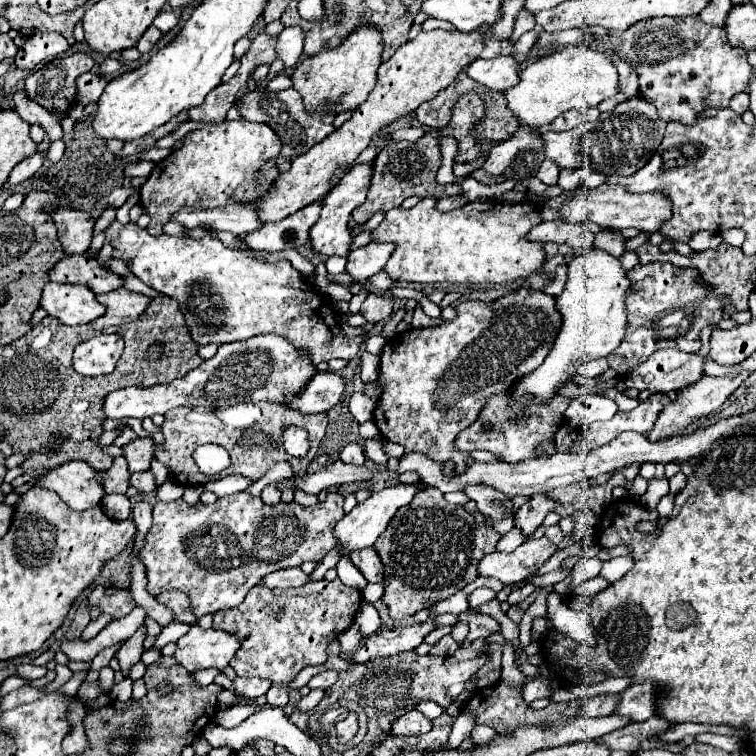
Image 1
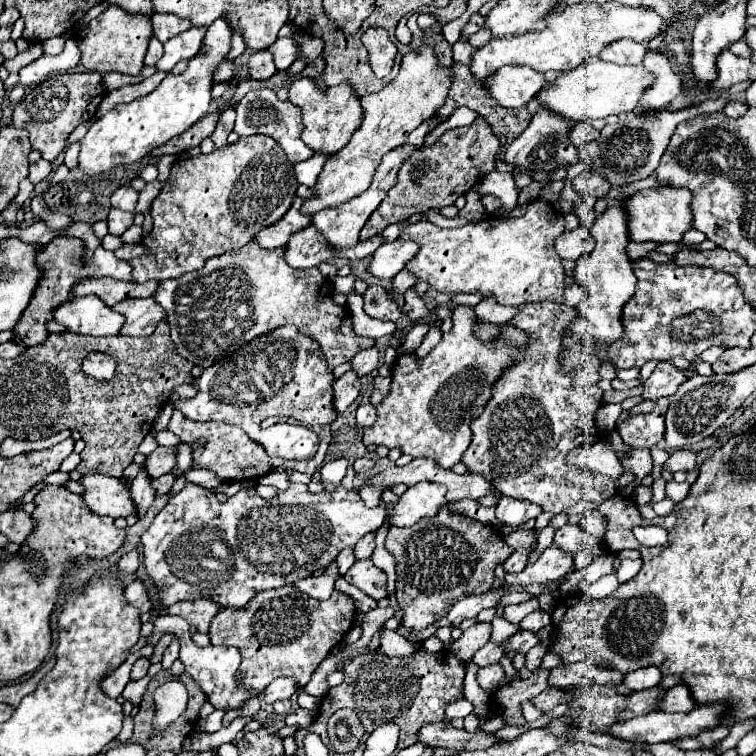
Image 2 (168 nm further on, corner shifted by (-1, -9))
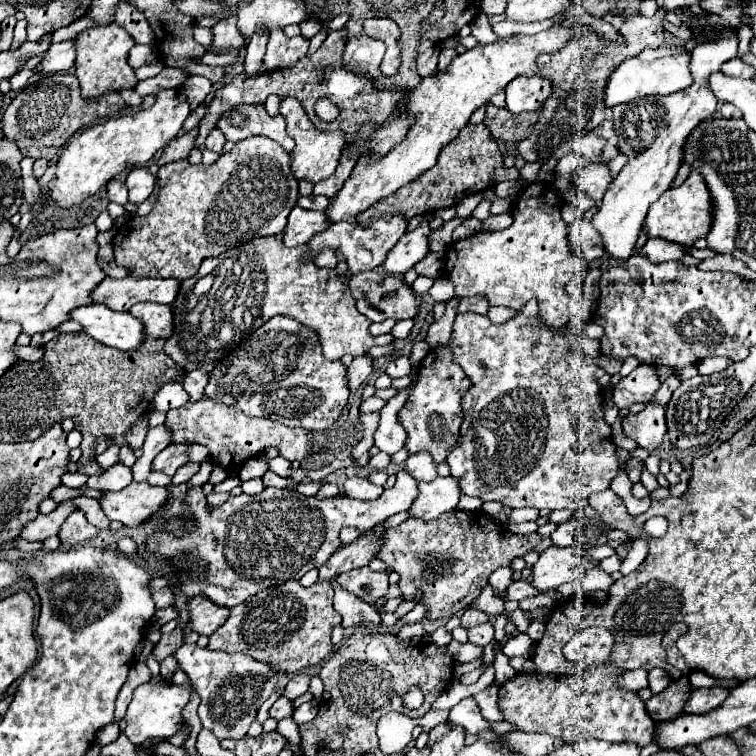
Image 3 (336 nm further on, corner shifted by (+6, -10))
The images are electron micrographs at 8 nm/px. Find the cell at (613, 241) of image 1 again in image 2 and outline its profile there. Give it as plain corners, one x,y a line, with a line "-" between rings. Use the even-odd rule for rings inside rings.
630,241
628,247
626,247
626,255
628,255
630,261
636,261
640,257
646,257
654,247
656,247
654,243
634,243
634,241

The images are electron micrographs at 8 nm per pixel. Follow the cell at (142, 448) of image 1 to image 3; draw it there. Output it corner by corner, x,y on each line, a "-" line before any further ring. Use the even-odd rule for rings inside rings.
169,444
165,450
161,450
155,460
153,460
153,470
165,472
167,476
173,476
179,466
189,462
187,456
187,446
189,444

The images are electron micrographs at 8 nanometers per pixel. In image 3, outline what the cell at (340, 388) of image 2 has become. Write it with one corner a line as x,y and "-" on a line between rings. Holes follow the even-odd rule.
359,356
351,362
349,372
347,372
347,380
349,380
349,388
351,392
355,392
367,378
369,374
375,370
375,360
371,356

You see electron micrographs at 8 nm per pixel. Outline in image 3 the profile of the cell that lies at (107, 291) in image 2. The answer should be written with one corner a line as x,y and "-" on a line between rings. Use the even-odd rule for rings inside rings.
125,276
121,280
105,278
91,298
95,302
105,304
111,310
127,312
133,304
139,302
159,302
173,304
179,294
181,282
175,278
137,278

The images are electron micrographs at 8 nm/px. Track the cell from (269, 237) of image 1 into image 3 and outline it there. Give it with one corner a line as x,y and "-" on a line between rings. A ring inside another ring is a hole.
383,214
377,220
373,220
371,226
361,226
359,222
351,224
351,222
345,222
345,220
335,222
331,228
327,228
325,232
315,234
315,238
311,238
311,244
307,244
309,246
309,256
313,258
315,252
319,252
323,246
331,246
345,258
345,262
349,264
351,274
357,274
361,270
373,270
377,266
383,266
383,262
387,258
387,252
405,234
407,222
409,220
403,214

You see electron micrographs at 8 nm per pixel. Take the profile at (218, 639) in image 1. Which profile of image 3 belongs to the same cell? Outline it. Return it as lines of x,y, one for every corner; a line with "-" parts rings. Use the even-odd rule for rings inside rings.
183,644
175,652
175,658
201,698
199,720
203,728
211,730
219,740
241,740
255,720
261,704
275,692
275,686
281,678
281,672
275,672
275,668
269,664
257,662
247,654
211,652
197,644

